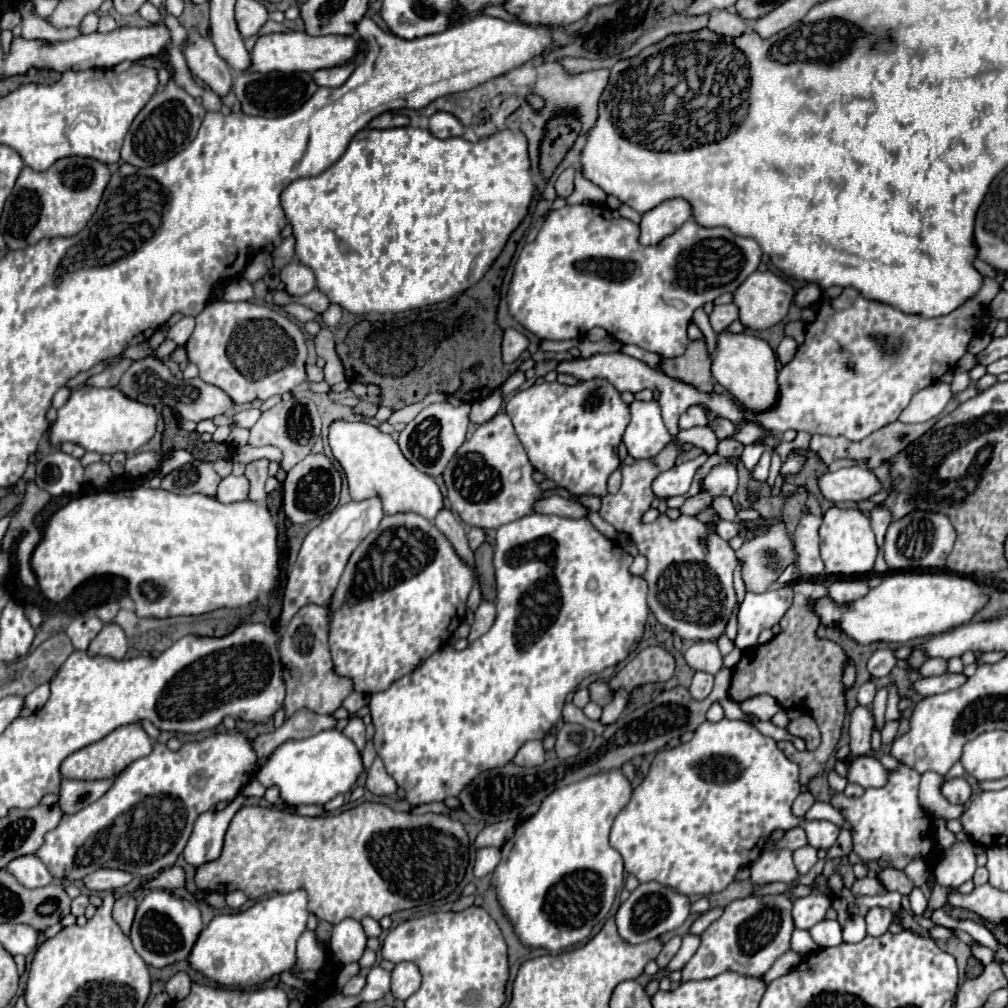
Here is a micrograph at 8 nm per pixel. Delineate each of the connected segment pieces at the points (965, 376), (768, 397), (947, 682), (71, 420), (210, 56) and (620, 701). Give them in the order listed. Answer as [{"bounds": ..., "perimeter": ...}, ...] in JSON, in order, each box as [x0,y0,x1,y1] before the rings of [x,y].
[{"bounds":[952,372,972,392],"perimeter":[[[956,372],[954,380],[952,380],[952,392],[962,392],[972,384],[970,374],[968,372]]]},{"bounds":[712,332,780,414],"perimeter":[[[722,332],[718,336],[718,348],[712,362],[714,380],[724,386],[730,396],[752,414],[768,412],[778,404],[780,386],[778,386],[778,370],[776,370],[776,354],[768,346],[768,342],[746,336],[746,334],[730,334]]]},{"bounds":[912,674,966,696],"perimeter":[[[940,674],[940,676],[928,676],[928,678],[920,678],[912,684],[912,690],[920,696],[934,696],[934,694],[942,694],[954,688],[960,688],[966,682],[964,674]]]},{"bounds":[48,386,156,454],"perimeter":[[[84,386],[70,394],[68,402],[58,408],[56,422],[48,430],[50,446],[58,448],[64,442],[74,442],[84,450],[98,454],[116,454],[116,452],[134,452],[144,446],[156,432],[156,410],[154,406],[140,404],[124,396],[118,388],[92,388]]]},{"bounds":[184,32,232,96],"perimeter":[[[198,32],[188,34],[188,46],[184,48],[184,58],[192,74],[196,74],[216,96],[226,96],[232,90],[232,70],[218,56],[210,40],[202,38]]]},{"bounds":[602,688,630,726],"perimeter":[[[620,688],[616,694],[614,694],[614,700],[604,706],[604,712],[602,712],[602,724],[608,726],[608,724],[614,724],[618,720],[618,716],[622,714],[622,710],[626,708],[626,702],[630,700],[630,692]]]}]

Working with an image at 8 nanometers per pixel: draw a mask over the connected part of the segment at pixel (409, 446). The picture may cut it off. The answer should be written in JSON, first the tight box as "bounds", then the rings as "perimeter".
{"bounds":[398,404,470,478],"perimeter":[[[432,404],[424,408],[398,436],[398,446],[402,454],[424,474],[436,478],[444,472],[448,460],[456,454],[456,450],[464,444],[466,440],[466,430],[468,430],[468,414],[470,414],[470,404]]]}

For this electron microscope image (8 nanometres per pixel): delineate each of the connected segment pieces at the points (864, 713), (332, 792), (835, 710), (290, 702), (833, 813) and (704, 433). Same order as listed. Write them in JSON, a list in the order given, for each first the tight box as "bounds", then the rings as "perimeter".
[{"bounds":[850,706,874,758],"perimeter":[[[856,706],[850,712],[850,750],[852,758],[864,756],[870,750],[870,738],[874,728],[872,710],[866,706]]]},{"bounds":[256,730,364,806],"perimeter":[[[324,730],[306,740],[288,740],[272,752],[268,762],[256,774],[256,780],[264,786],[278,786],[280,796],[294,806],[318,804],[324,806],[338,794],[346,794],[358,782],[364,772],[362,754],[352,740],[340,730]]]},{"bounds":[730,580,846,786],"perimeter":[[[800,580],[794,584],[794,604],[782,618],[780,626],[782,632],[774,636],[768,644],[760,644],[754,648],[744,650],[742,660],[732,668],[732,684],[730,684],[730,698],[742,702],[746,698],[758,694],[774,696],[782,708],[802,706],[808,708],[808,714],[816,720],[822,732],[822,744],[812,752],[798,752],[790,742],[778,742],[778,748],[784,756],[800,766],[800,784],[806,786],[812,778],[824,772],[824,766],[830,754],[836,750],[842,722],[846,716],[846,698],[842,686],[842,666],[846,662],[846,652],[834,644],[832,640],[822,640],[816,636],[816,612],[812,604],[818,598],[828,596],[828,590],[818,580]]]},{"bounds":[280,606,352,718],"perimeter":[[[304,606],[288,622],[282,642],[280,656],[284,664],[286,682],[286,718],[300,708],[310,708],[316,714],[332,714],[342,706],[342,700],[352,692],[352,682],[348,678],[338,678],[332,672],[332,656],[328,650],[328,608],[324,606]]]},{"bounds":[806,802,850,830],"perimeter":[[[816,802],[806,812],[806,820],[828,820],[828,822],[834,822],[836,826],[842,826],[842,828],[850,830],[850,824],[844,820],[844,816],[836,808],[832,808],[830,804],[826,804],[826,802]]]},{"bounds":[674,427,718,454],"perimeter":[[[694,427],[689,430],[679,430],[674,440],[681,443],[691,443],[702,448],[707,454],[713,454],[718,445],[718,438],[708,427]]]}]

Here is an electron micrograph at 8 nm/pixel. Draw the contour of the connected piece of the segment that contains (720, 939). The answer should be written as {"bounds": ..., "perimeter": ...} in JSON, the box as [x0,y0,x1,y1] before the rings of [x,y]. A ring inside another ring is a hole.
{"bounds":[682,894,794,982],"perimeter":[[[778,894],[778,896],[746,896],[740,900],[734,900],[732,904],[728,904],[724,908],[724,914],[712,922],[708,926],[708,930],[702,934],[702,944],[696,950],[696,954],[690,958],[690,962],[682,968],[682,982],[688,980],[708,980],[712,976],[718,976],[722,972],[736,972],[740,976],[748,976],[748,978],[762,978],[772,964],[776,962],[776,958],[780,958],[782,954],[786,954],[790,950],[790,936],[794,932],[794,922],[792,922],[792,900],[786,894]]]}

